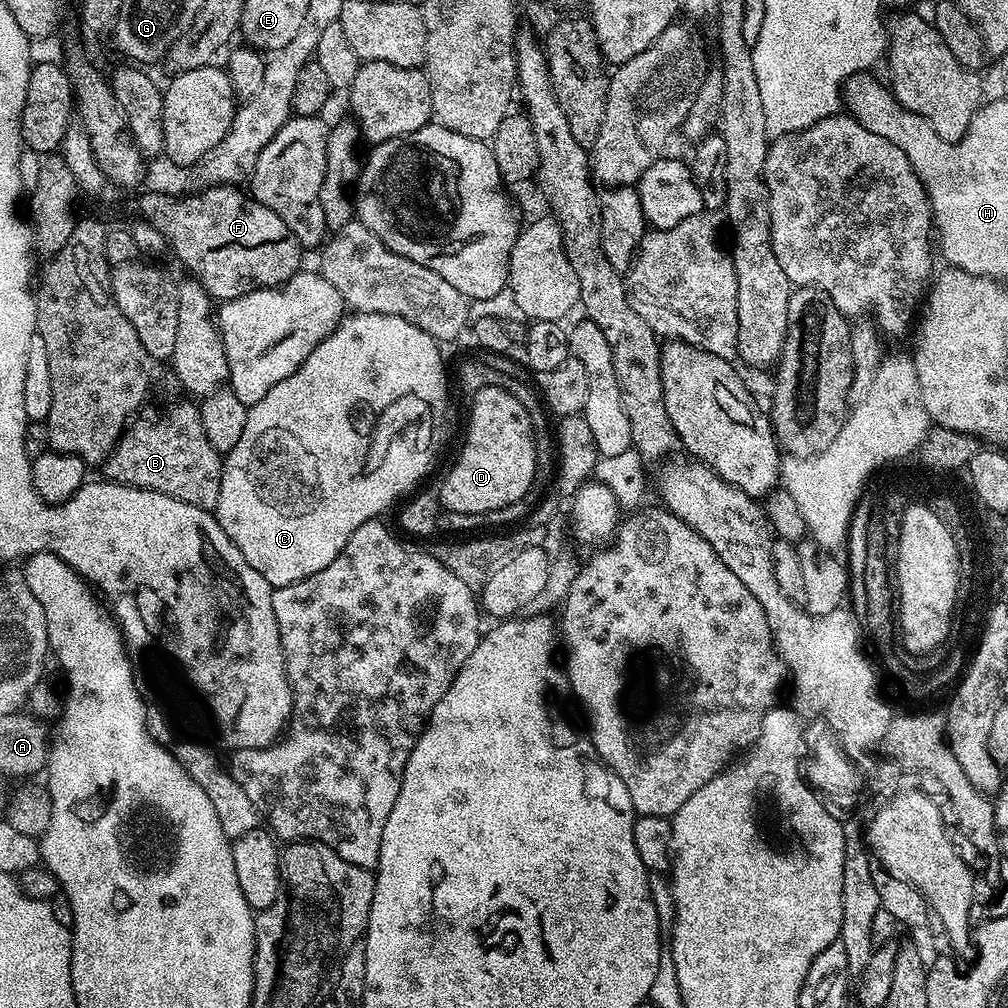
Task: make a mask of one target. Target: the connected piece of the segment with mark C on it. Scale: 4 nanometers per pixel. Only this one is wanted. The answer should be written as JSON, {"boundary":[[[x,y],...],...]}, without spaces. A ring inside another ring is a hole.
{"boundary":[[[353,311],[341,319],[326,339],[314,346],[306,362],[302,362],[302,366],[298,366],[290,378],[282,378],[282,382],[271,388],[266,398],[248,408],[246,426],[242,426],[242,438],[238,438],[233,448],[227,449],[222,460],[224,469],[214,515],[234,546],[242,550],[242,558],[246,558],[248,565],[258,570],[258,574],[262,574],[262,578],[266,578],[273,588],[290,586],[310,574],[318,574],[318,570],[326,570],[326,566],[338,558],[342,546],[346,546],[350,534],[354,534],[358,526],[383,517],[383,512],[395,500],[403,501],[406,496],[404,492],[411,493],[420,484],[419,480],[431,470],[432,459],[437,455],[432,436],[436,436],[436,424],[440,424],[440,408],[450,408],[448,376],[444,373],[444,356],[440,348],[441,345],[433,336],[426,334],[426,330],[418,330],[414,322],[406,322],[406,318],[398,318],[394,314]]]}

